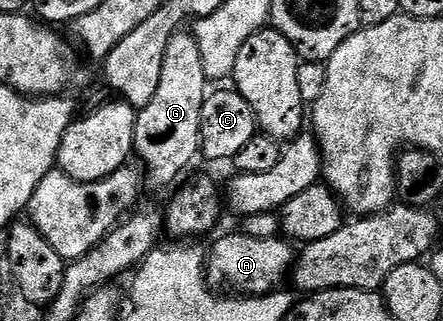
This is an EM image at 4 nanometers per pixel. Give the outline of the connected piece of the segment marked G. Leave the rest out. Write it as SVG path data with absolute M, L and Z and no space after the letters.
M178 32L171 36L171 44L167 44L167 53L163 56L163 73L159 79L159 89L151 104L140 107L135 124L136 157L143 163L143 174L153 186L169 186L196 158L201 154L201 117L207 93L207 79L203 72L203 56L199 53L199 44L191 32Z

